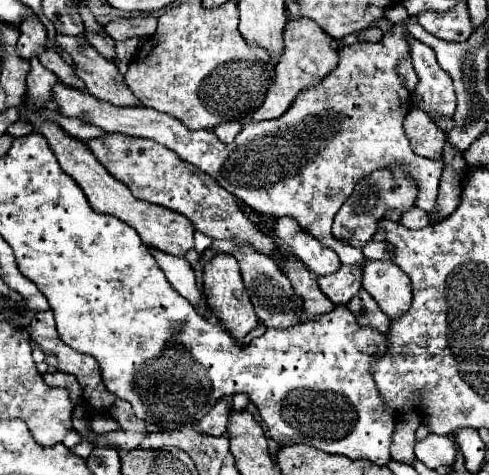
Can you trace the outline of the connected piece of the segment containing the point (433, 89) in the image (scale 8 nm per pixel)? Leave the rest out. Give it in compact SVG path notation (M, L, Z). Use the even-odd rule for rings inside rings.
M408 36L412 62L418 74L418 86L414 94L418 96L420 108L432 116L432 120L440 116L454 114L454 88L452 78L438 66L434 60L434 50L416 38Z

